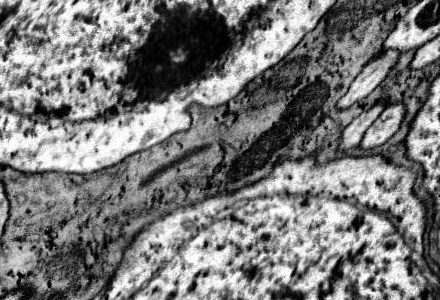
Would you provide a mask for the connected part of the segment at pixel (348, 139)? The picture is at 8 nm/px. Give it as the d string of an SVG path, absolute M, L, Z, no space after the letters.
M377 103L377 105L371 107L369 111L361 113L359 117L355 117L355 119L343 129L343 133L341 133L341 137L339 137L339 149L341 149L341 151L347 151L347 149L351 149L351 147L357 147L359 141L363 139L365 131L367 131L367 127L381 115L383 109L385 109L385 105L383 105L383 103Z

